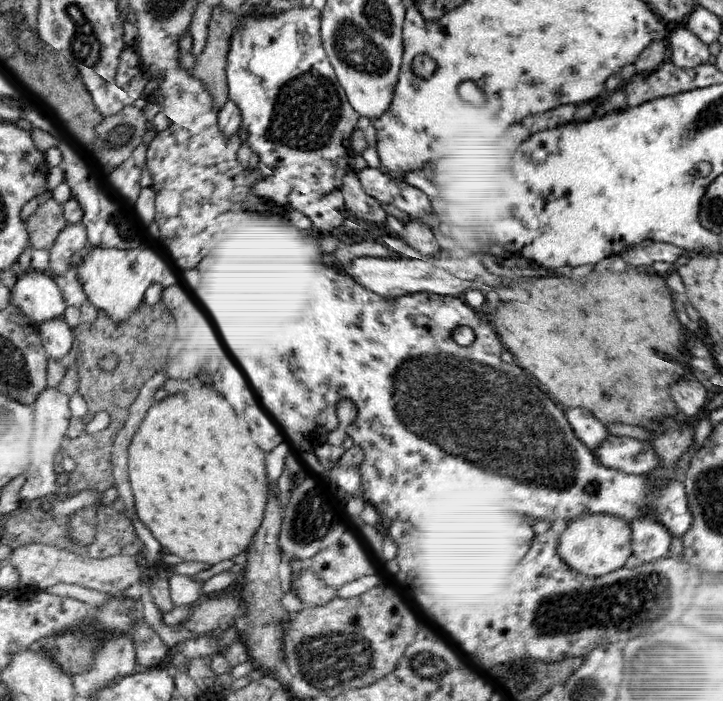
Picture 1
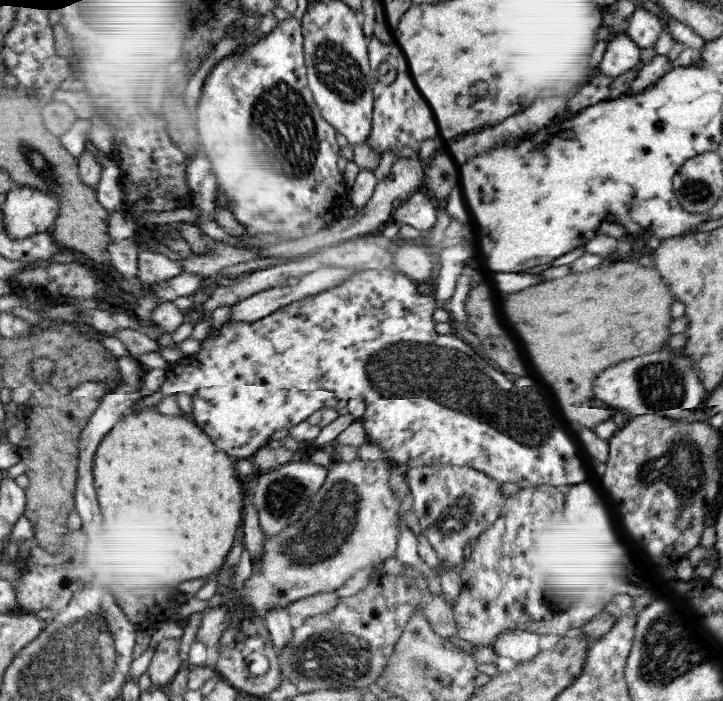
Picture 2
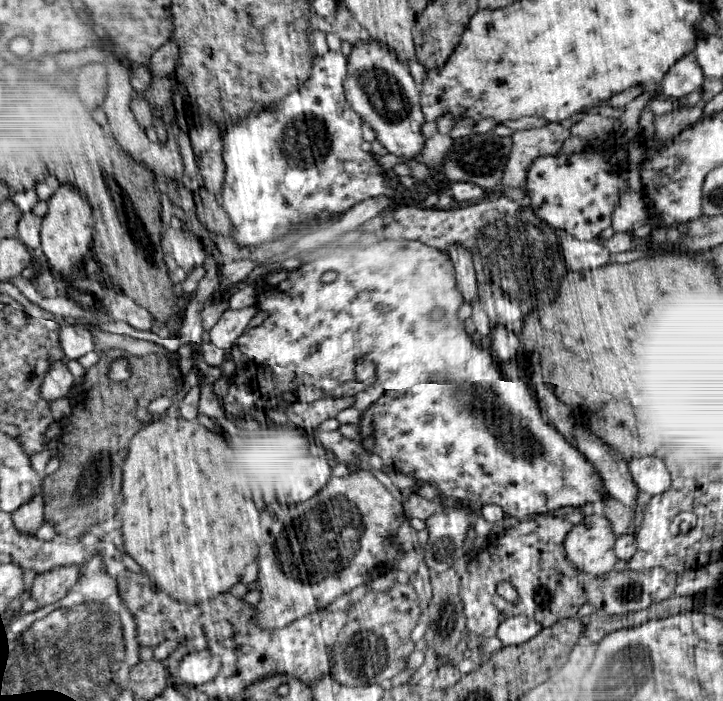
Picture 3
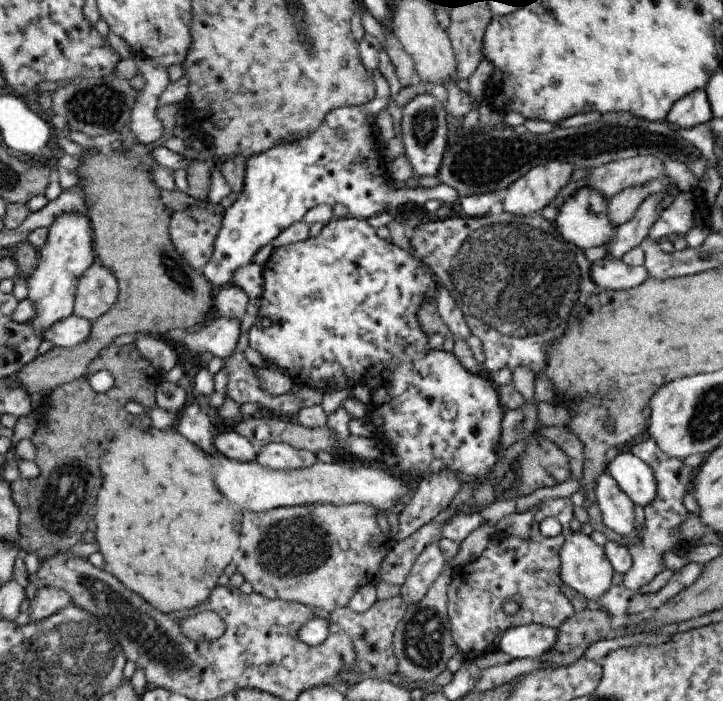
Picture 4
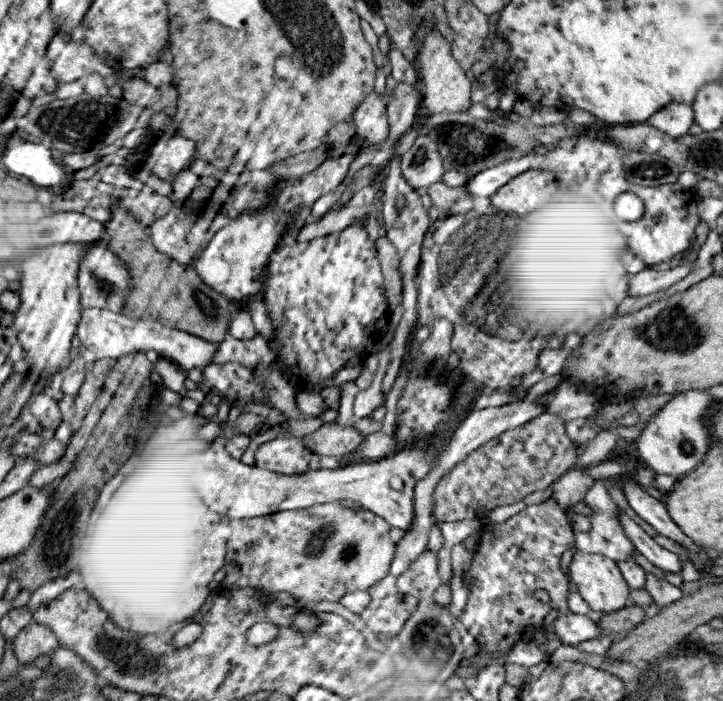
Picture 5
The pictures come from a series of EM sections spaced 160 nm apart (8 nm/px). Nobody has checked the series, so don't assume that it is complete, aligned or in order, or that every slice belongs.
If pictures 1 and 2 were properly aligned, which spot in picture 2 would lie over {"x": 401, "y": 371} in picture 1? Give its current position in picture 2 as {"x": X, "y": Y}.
{"x": 355, "y": 352}

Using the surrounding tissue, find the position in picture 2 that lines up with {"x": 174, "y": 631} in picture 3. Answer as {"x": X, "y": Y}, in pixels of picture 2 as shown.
{"x": 159, "y": 632}

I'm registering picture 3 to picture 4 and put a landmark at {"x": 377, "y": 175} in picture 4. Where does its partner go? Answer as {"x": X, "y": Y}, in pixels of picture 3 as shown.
{"x": 369, "y": 182}

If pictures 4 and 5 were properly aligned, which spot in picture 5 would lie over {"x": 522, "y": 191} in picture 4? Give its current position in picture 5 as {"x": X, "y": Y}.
{"x": 513, "y": 183}

